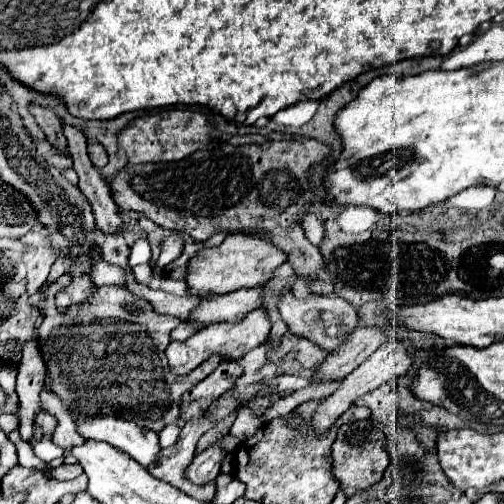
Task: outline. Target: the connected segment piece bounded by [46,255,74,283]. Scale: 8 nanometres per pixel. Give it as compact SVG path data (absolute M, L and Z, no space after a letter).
M60 255L60 257L56 259L56 263L52 265L52 271L50 271L50 275L48 275L48 281L46 281L46 283L54 283L60 275L64 275L64 273L68 271L68 267L70 267L72 263L74 263L72 259L68 259L66 255Z

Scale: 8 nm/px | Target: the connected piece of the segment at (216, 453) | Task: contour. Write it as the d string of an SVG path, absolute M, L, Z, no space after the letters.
M214 443L212 447L208 447L208 449L194 455L194 459L185 471L185 476L194 485L212 483L220 473L222 459L224 459L224 453L220 451L218 443Z

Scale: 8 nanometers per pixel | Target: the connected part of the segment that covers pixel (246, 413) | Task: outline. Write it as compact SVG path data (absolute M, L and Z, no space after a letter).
M247 406L241 407L237 411L237 417L230 428L230 434L237 437L241 442L252 437L254 433L263 425L261 417L251 412Z

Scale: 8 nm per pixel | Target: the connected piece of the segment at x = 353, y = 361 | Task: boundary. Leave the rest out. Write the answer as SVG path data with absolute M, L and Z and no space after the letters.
M358 327L336 351L328 353L318 365L314 381L340 381L352 373L370 353L374 353L388 339L382 329Z

